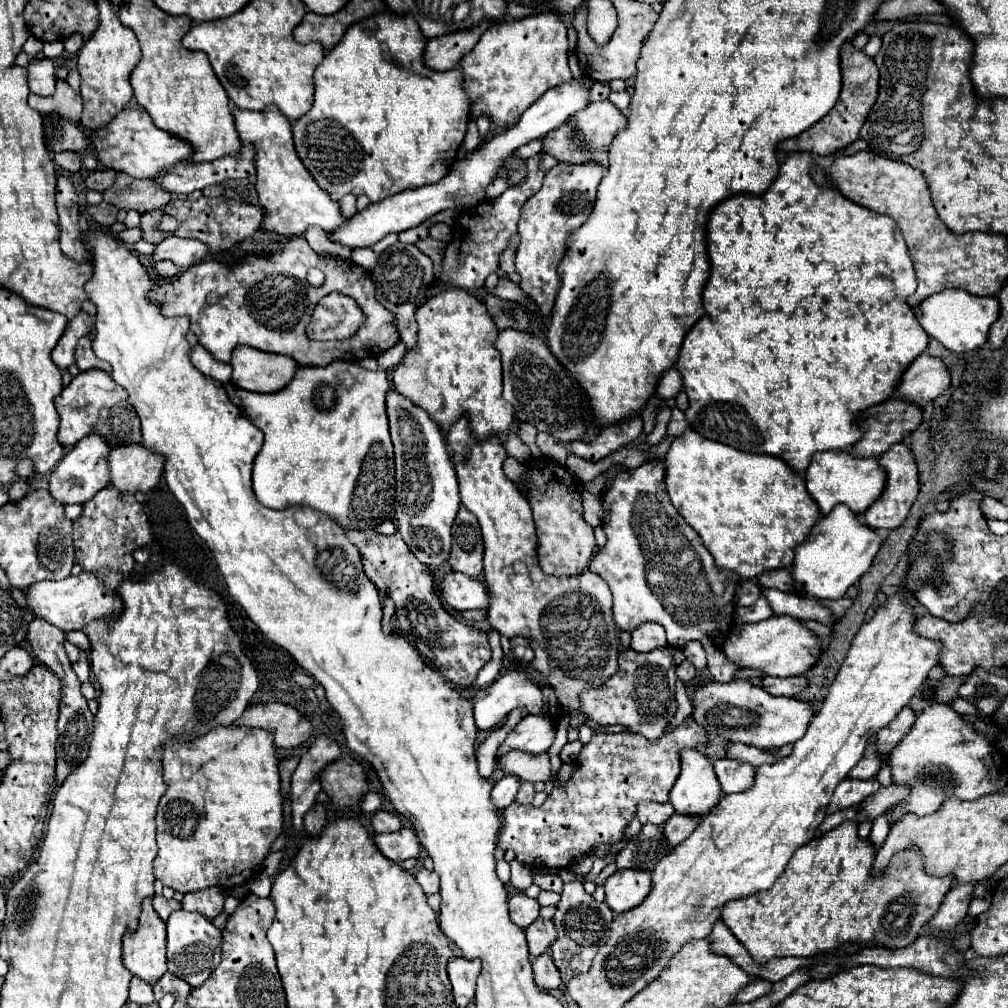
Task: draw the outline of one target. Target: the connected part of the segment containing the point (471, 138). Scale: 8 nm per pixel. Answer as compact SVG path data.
M472 120L472 122L468 124L468 132L466 132L466 136L464 136L464 142L462 142L460 152L458 152L456 158L458 158L458 160L466 158L466 154L472 152L472 150L476 150L478 144L480 144L480 140L478 140L478 128L476 128L476 122Z

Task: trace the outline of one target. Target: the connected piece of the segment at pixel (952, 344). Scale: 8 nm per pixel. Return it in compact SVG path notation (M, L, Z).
M944 290L920 302L916 308L916 318L922 328L944 344L952 352L970 352L982 348L988 340L988 330L1000 314L1000 304L994 296L972 296L962 290Z

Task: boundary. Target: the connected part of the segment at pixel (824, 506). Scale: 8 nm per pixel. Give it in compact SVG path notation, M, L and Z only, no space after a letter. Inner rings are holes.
M842 450L816 452L806 470L806 488L816 500L822 516L826 516L836 504L846 504L854 514L862 514L862 510L868 510L878 500L882 486L886 486L886 474L874 456L862 458Z

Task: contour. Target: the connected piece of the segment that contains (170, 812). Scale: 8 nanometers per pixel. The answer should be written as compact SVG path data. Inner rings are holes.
M220 726L194 742L170 740L164 748L164 780L168 790L158 804L156 816L156 878L182 894L212 886L234 888L246 884L260 870L274 840L282 832L280 776L272 734L258 728Z

